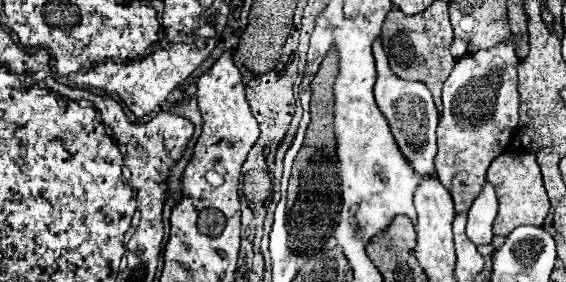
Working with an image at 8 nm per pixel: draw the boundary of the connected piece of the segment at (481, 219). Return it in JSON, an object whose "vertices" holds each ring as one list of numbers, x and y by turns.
{"vertices":[[484,182,484,188,480,196,472,202,468,210,468,224,466,224,466,234,468,238,478,246,478,244,488,244,492,234,492,224,498,212,498,200,492,190,492,184]]}

